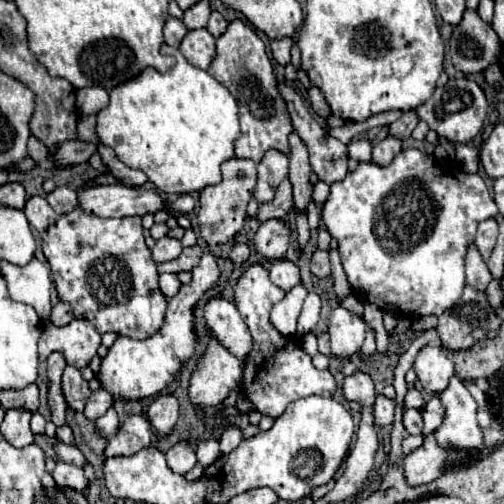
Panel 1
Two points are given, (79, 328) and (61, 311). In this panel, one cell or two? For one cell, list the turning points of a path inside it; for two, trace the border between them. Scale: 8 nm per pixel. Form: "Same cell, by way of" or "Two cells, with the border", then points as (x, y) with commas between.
Two cells, with the border (48, 321), (58, 327), (64, 327), (64, 325), (68, 325), (75, 318)

